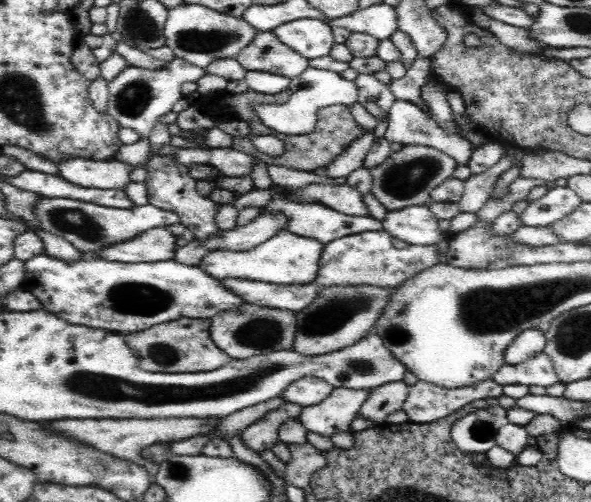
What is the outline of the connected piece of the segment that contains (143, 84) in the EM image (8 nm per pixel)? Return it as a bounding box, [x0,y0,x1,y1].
[107,57,204,168]

